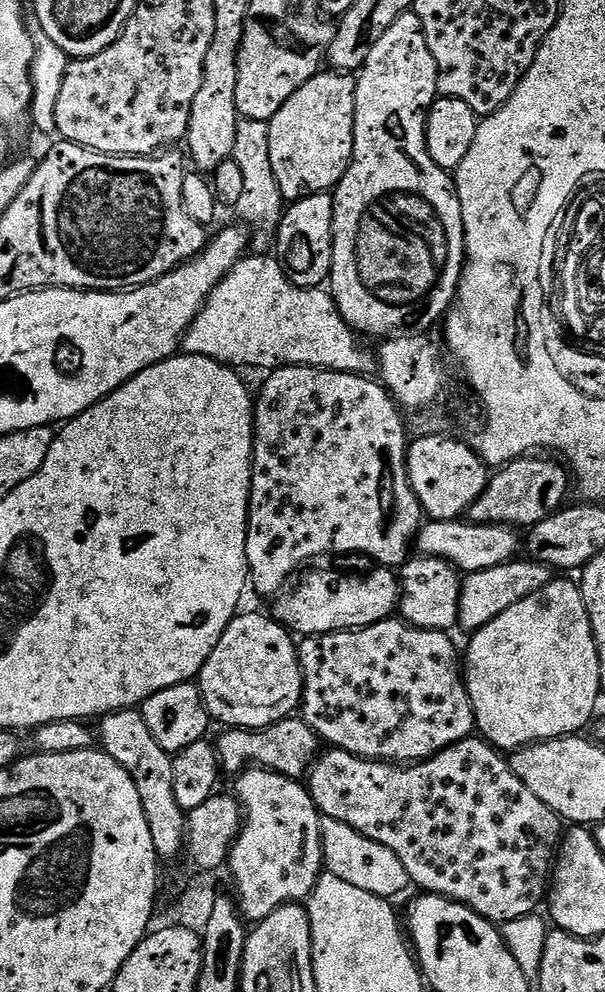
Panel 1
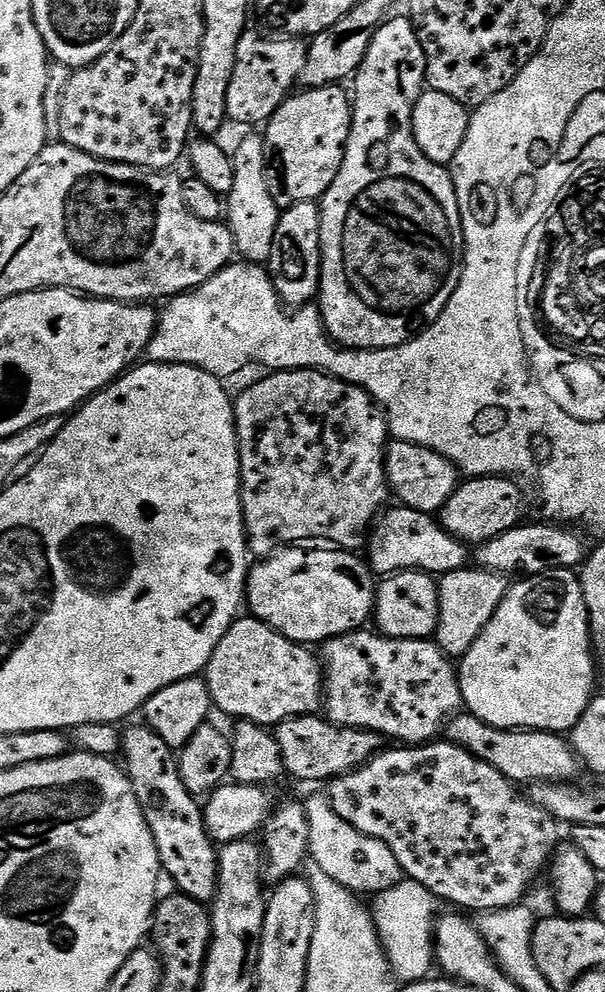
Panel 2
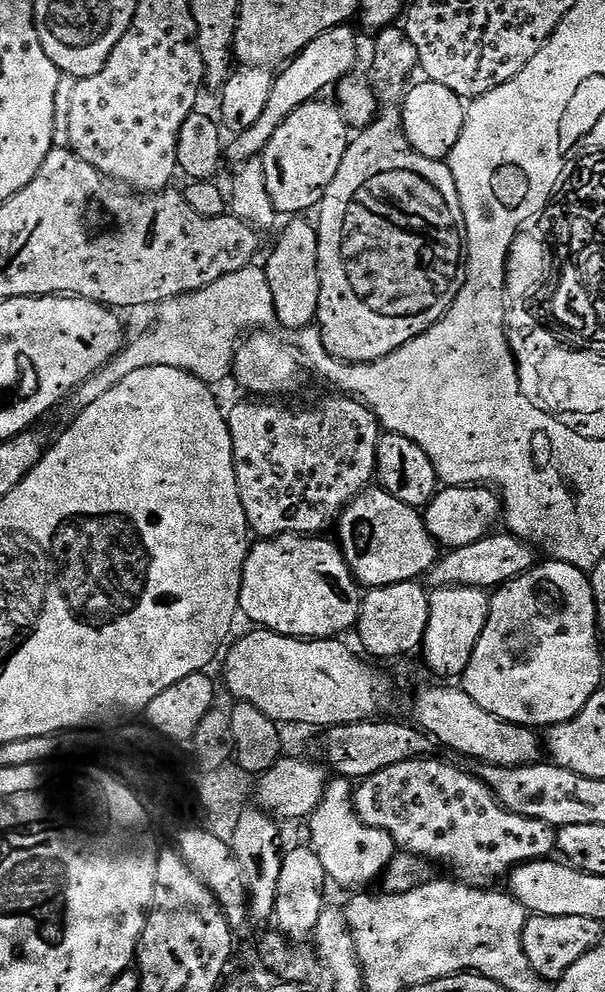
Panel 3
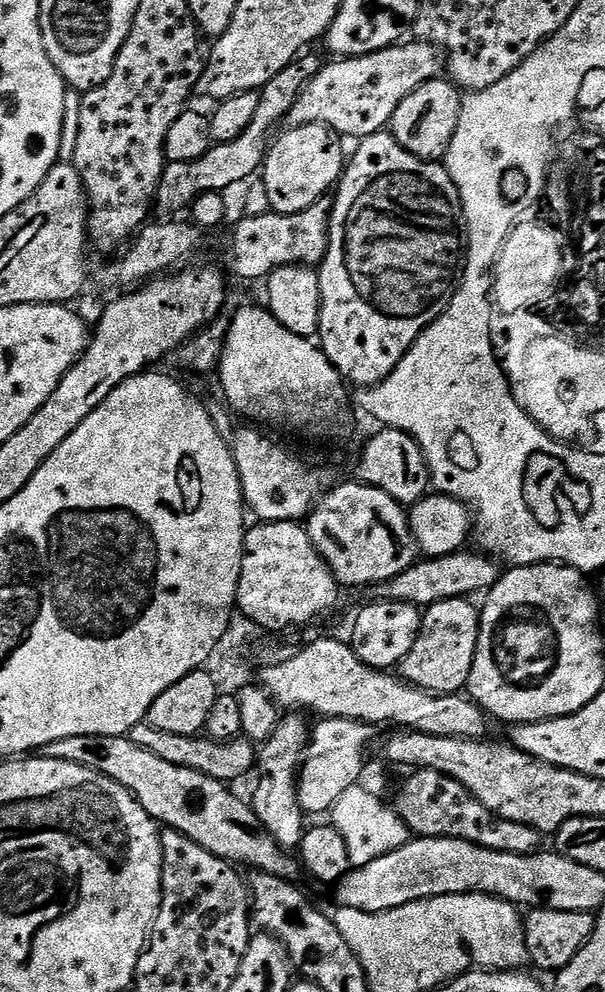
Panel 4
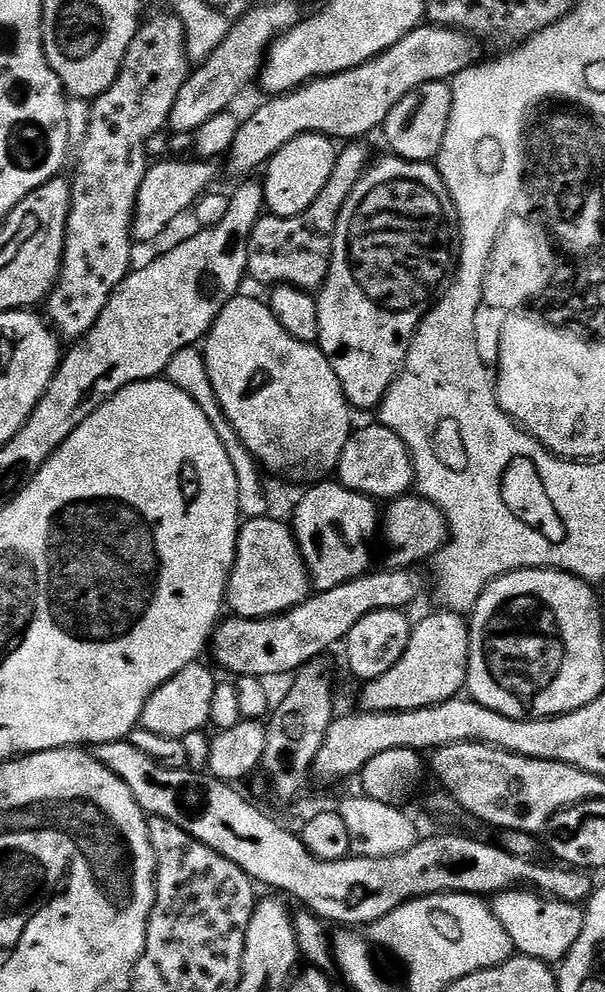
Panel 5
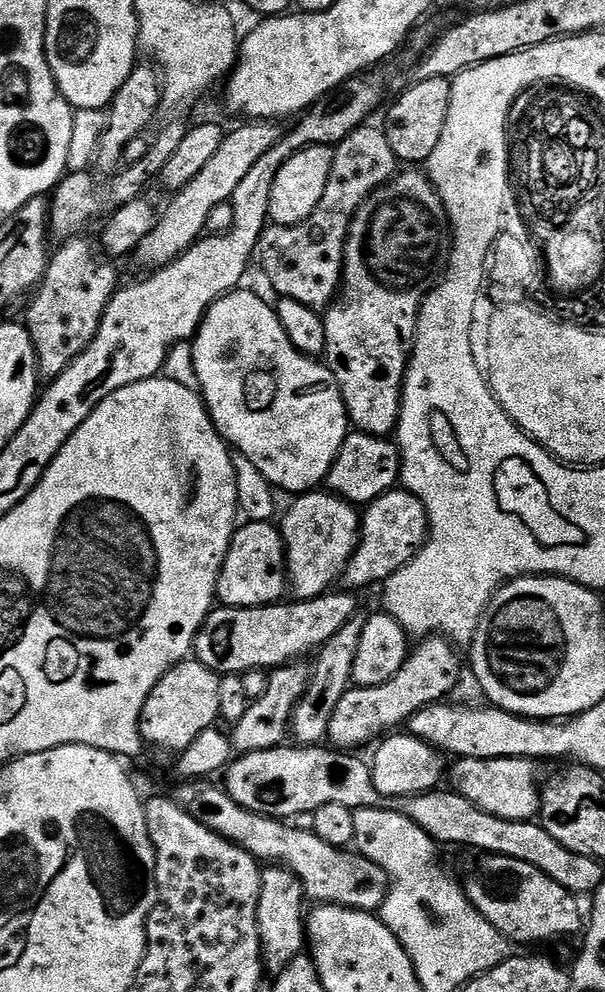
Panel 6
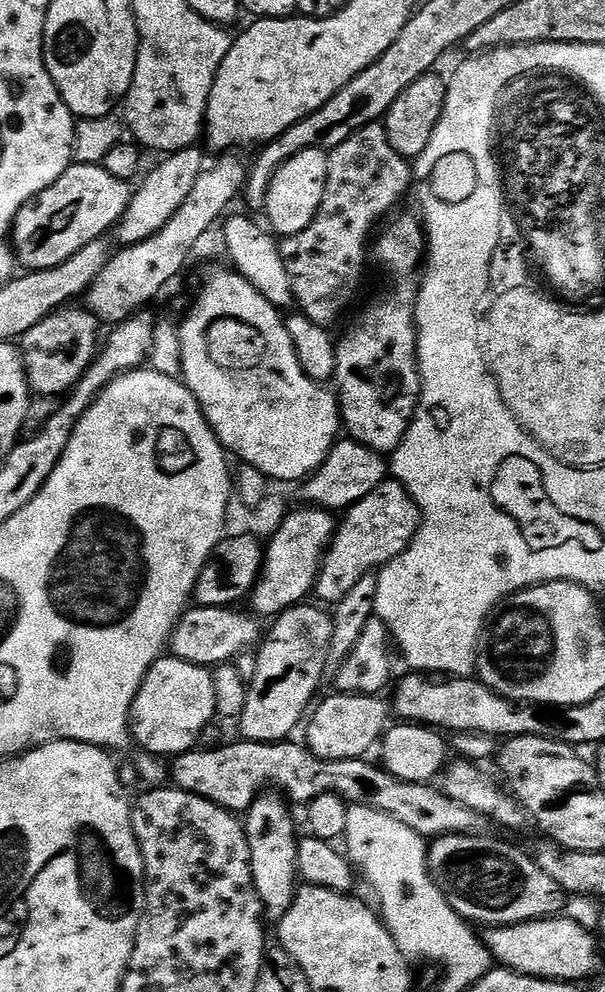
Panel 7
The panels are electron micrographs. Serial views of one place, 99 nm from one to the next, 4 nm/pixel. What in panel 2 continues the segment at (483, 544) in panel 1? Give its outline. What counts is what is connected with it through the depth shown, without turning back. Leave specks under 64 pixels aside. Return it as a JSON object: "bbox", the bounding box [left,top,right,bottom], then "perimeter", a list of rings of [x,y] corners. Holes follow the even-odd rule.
{"bbox":[367,507,470,578],"perimeter":[[[389,507],[383,513],[380,526],[378,524],[374,530],[376,537],[372,540],[372,549],[368,552],[367,559],[377,577],[387,578],[396,572],[418,571],[439,578],[469,563],[470,552],[464,541],[454,539],[435,515],[413,508],[395,507]]]}

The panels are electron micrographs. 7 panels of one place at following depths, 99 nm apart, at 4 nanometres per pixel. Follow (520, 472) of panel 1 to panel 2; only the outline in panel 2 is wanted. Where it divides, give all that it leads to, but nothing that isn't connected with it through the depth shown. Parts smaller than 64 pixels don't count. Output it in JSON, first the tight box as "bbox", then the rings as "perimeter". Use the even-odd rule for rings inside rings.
{"bbox":[440,476,524,546],"perimeter":[[[478,476],[465,479],[440,509],[440,524],[454,539],[462,540],[468,546],[479,546],[490,538],[498,538],[498,534],[506,534],[506,530],[521,523],[523,516],[520,515],[524,512],[524,496],[515,483],[519,484],[507,476]]]}

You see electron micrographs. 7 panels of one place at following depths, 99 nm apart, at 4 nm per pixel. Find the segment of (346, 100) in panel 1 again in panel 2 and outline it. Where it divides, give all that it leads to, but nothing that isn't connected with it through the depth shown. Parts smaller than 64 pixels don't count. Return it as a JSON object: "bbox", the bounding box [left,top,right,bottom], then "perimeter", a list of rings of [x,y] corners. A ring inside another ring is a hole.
{"bbox":[262,86,352,209],"perimeter":[[[333,86],[297,91],[268,119],[262,132],[268,148],[266,178],[280,209],[319,201],[330,190],[334,178],[338,178],[352,129],[352,100],[344,90]]]}

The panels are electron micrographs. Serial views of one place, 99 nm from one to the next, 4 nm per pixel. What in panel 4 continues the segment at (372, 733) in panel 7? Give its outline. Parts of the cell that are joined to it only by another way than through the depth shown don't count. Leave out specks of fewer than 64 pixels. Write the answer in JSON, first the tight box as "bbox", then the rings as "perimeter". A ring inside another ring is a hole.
{"bbox":[398,599,480,696],"perimeter":[[[471,599],[447,600],[438,602],[423,609],[420,618],[420,633],[410,646],[410,654],[406,654],[404,661],[398,665],[398,672],[403,679],[423,692],[435,692],[437,696],[451,696],[460,694],[468,687],[470,670],[474,666],[474,654],[476,653],[476,643],[480,633],[480,613],[477,605],[472,605]]]}

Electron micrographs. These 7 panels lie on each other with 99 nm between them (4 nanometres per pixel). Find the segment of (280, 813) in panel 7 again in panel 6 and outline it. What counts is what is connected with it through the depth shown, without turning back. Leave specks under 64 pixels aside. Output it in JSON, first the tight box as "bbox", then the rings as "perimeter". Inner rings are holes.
{"bbox":[258,866,306,973],"perimeter":[[[268,866],[261,871],[262,886],[258,898],[258,934],[260,935],[260,950],[265,969],[269,973],[281,972],[295,956],[301,955],[306,948],[306,897],[293,872],[283,866]]]}

